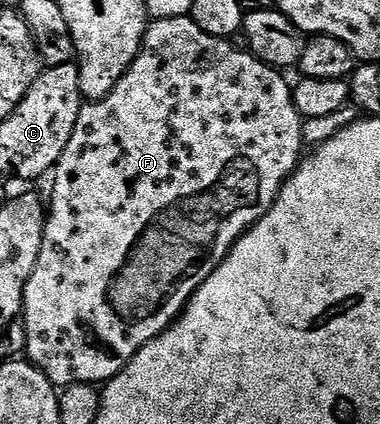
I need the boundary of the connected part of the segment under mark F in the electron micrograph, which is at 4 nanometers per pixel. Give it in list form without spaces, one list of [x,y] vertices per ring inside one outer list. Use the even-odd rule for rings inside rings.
[[[192,17],[184,18],[159,18],[150,21],[149,26],[145,30],[145,42],[141,46],[140,52],[135,56],[135,60],[131,64],[131,68],[119,80],[119,84],[115,84],[115,88],[111,88],[111,92],[105,98],[89,100],[81,107],[78,114],[77,123],[74,130],[71,132],[70,140],[67,141],[67,146],[63,152],[63,156],[57,161],[55,169],[52,171],[51,179],[53,178],[53,195],[47,198],[47,217],[45,219],[45,231],[43,232],[43,240],[39,248],[39,260],[35,264],[35,268],[31,272],[31,276],[25,285],[25,308],[23,311],[23,323],[25,322],[25,350],[28,361],[33,365],[38,366],[53,383],[54,387],[64,388],[75,384],[76,382],[88,382],[90,384],[104,384],[113,378],[124,366],[133,359],[147,343],[155,340],[164,330],[176,322],[177,317],[188,304],[191,296],[199,287],[205,283],[207,276],[211,276],[211,272],[215,272],[215,268],[219,266],[226,256],[229,255],[229,250],[238,240],[245,235],[250,228],[266,212],[275,204],[275,200],[279,196],[279,192],[283,188],[283,184],[297,169],[302,161],[303,143],[301,141],[301,113],[295,108],[293,103],[293,91],[290,83],[285,83],[285,78],[280,69],[267,65],[265,62],[260,62],[252,52],[237,46],[232,46],[234,43],[228,38],[216,38],[207,32],[203,32],[203,28],[199,28],[199,24],[193,22]]]

